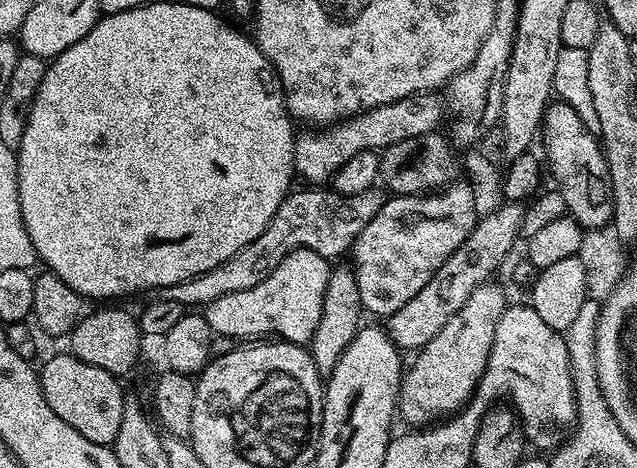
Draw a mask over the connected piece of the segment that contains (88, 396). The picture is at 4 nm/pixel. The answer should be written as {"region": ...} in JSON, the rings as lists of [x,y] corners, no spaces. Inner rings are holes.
{"region":[[[63,351],[51,357],[38,370],[41,391],[45,395],[45,403],[53,407],[60,419],[65,419],[73,431],[85,435],[98,445],[114,446],[117,430],[121,427],[121,415],[125,411],[125,392],[119,384],[120,378],[109,371],[101,371],[101,367],[93,367],[93,363],[85,363],[77,359],[70,351]]]}

